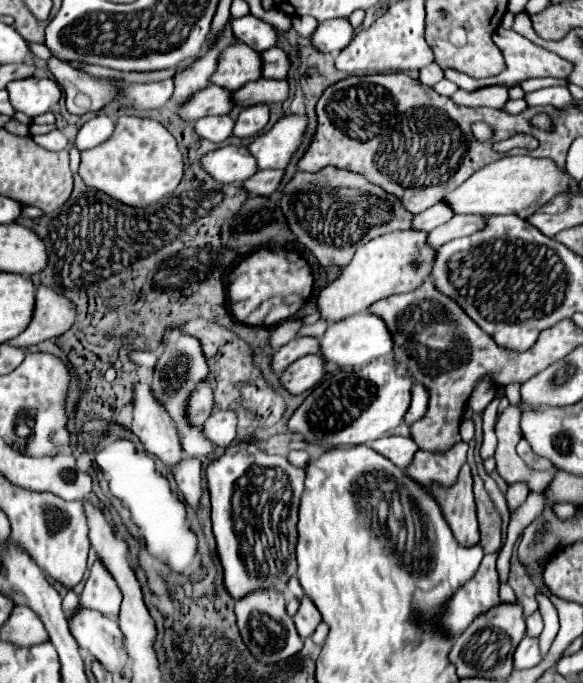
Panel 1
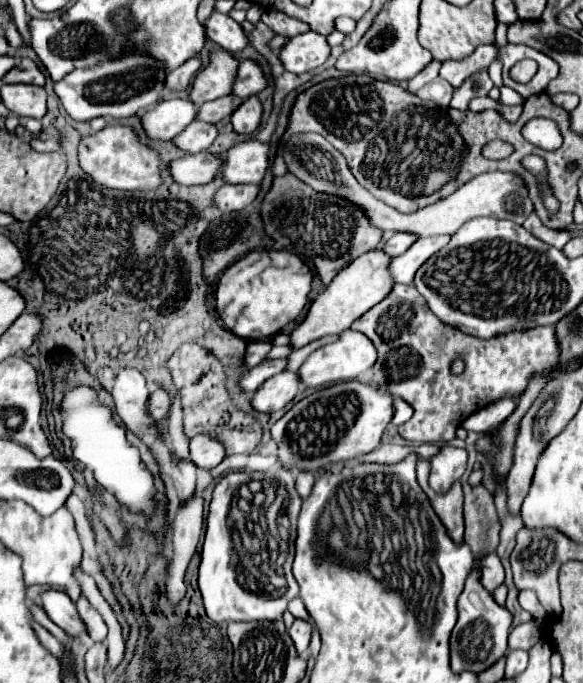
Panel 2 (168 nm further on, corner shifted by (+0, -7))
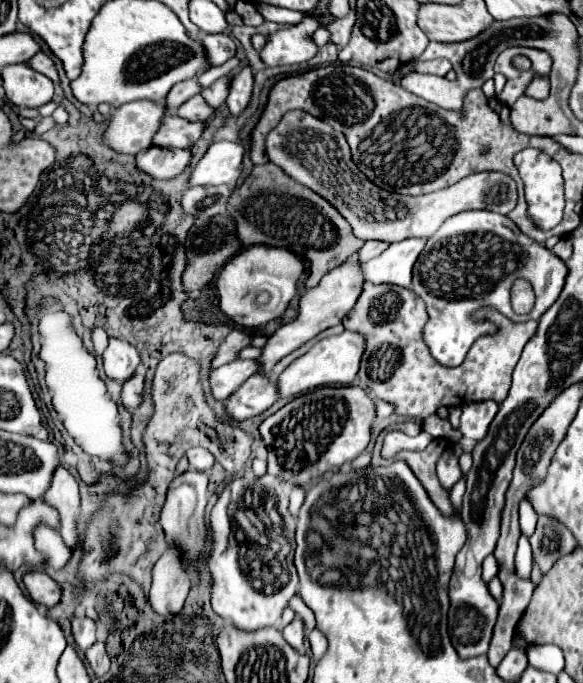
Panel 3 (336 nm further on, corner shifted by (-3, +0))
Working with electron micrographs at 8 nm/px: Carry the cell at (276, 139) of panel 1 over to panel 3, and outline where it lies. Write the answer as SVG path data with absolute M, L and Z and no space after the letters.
M213 142L203 160L191 172L191 186L235 186L243 174L245 148L239 142Z

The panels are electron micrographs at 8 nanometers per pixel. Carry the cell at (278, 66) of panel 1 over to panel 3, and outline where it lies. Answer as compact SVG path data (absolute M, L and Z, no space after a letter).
M229 74L229 76L223 76L223 78L219 78L217 82L213 82L209 88L205 88L205 90L201 92L201 96L207 100L209 106L219 108L219 106L227 100L229 88L231 88L231 80L233 80L231 74Z

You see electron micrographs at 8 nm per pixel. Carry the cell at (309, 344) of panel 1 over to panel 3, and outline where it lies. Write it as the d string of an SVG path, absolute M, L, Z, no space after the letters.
M235 360L231 364L215 368L209 378L213 396L225 400L227 396L231 396L231 392L235 392L235 388L239 388L239 384L243 384L243 380L247 380L247 376L253 376L259 370L259 360Z

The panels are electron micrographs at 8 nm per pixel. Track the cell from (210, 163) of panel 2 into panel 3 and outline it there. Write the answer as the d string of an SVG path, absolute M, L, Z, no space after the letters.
M151 146L137 154L137 166L153 178L175 178L191 164L191 158L189 150Z

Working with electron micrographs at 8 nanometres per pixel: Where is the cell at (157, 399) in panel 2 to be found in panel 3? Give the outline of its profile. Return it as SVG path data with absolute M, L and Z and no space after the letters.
M139 368L139 372L123 384L121 400L129 410L135 410L143 402L143 392L145 392L145 368Z

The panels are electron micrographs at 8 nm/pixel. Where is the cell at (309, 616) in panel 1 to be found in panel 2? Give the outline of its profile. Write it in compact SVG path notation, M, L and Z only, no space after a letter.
M296 619L296 621L292 623L292 627L288 629L288 635L292 637L298 655L304 655L304 653L308 651L310 633L312 633L312 625L310 625L308 621L302 621L302 619Z

